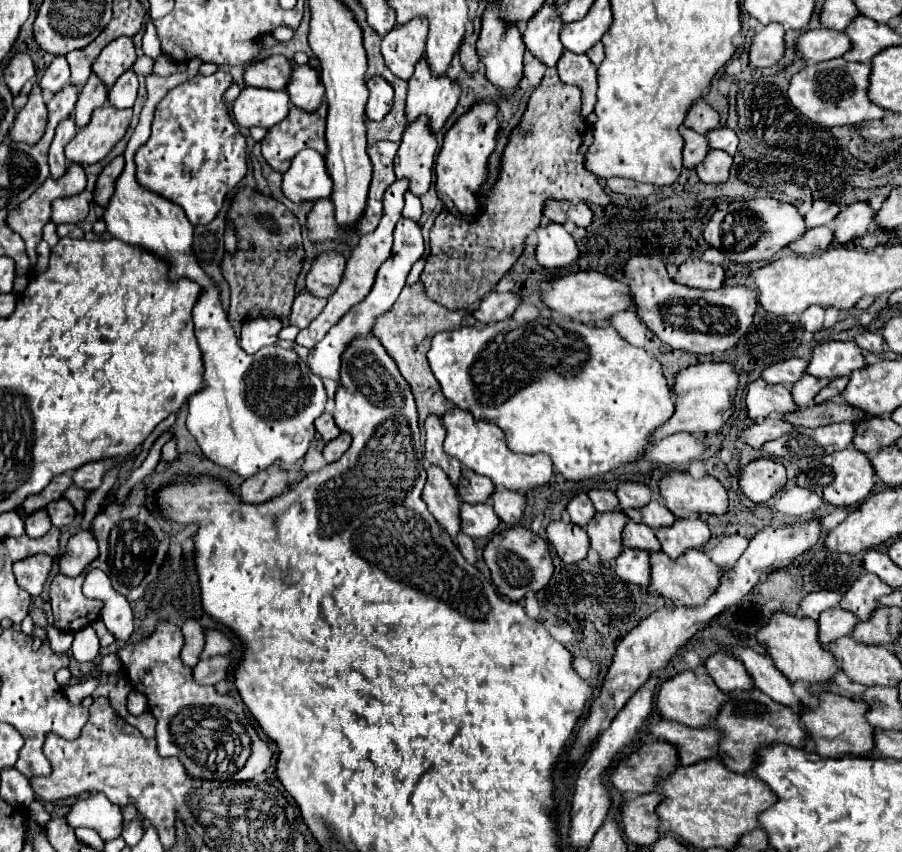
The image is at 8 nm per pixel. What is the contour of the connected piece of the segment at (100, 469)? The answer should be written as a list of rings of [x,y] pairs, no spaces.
[[[108,458],[102,462],[88,462],[72,472],[74,486],[82,490],[96,490],[102,484],[102,476],[108,468],[112,468],[118,462],[118,458]]]

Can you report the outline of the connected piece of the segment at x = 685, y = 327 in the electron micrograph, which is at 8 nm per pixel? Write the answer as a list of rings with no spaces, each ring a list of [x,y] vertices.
[[[636,254],[622,266],[628,276],[634,312],[666,344],[692,354],[714,354],[732,348],[752,324],[756,312],[756,292],[746,286],[722,286],[718,290],[698,290],[672,282],[666,264],[658,256]]]

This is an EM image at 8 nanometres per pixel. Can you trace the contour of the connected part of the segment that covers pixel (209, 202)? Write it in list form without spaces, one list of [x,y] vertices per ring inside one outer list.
[[[218,70],[212,76],[194,76],[184,84],[178,84],[176,88],[168,90],[166,96],[160,100],[160,104],[154,110],[152,120],[152,136],[144,146],[136,150],[134,162],[136,162],[136,180],[156,192],[164,198],[176,202],[186,212],[188,220],[198,224],[210,224],[216,214],[220,212],[224,198],[230,190],[234,190],[242,178],[248,172],[246,164],[246,138],[240,134],[240,130],[234,126],[228,106],[224,102],[226,90],[232,86],[232,76],[224,70]]]

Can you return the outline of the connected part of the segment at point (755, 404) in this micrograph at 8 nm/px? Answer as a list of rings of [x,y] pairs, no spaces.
[[[756,380],[752,384],[748,384],[748,392],[746,392],[746,408],[748,408],[748,416],[754,418],[766,418],[770,414],[786,414],[792,410],[798,410],[798,406],[794,404],[790,390],[776,384],[770,386],[764,380]]]

